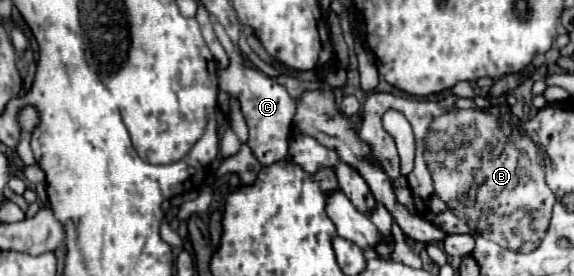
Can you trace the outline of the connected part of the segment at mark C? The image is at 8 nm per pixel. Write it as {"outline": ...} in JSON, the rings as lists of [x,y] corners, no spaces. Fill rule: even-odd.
{"outline":[[[214,22],[214,32],[230,58],[228,68],[218,72],[218,88],[228,92],[232,98],[236,98],[240,102],[240,110],[242,110],[246,124],[248,124],[248,130],[250,130],[248,146],[250,146],[252,154],[256,156],[256,160],[262,166],[270,166],[270,164],[276,164],[280,160],[286,160],[288,142],[292,136],[292,116],[296,112],[294,98],[290,98],[286,88],[282,84],[274,82],[274,78],[270,78],[264,72],[260,72],[258,68],[246,64],[244,58],[240,56],[240,52],[234,48],[232,40],[228,38],[226,30],[218,22]]]}

